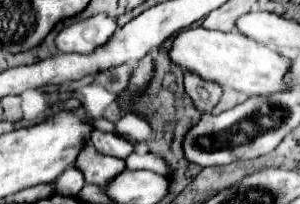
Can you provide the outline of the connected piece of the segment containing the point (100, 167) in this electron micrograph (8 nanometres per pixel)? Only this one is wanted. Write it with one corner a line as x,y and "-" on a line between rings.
83,148
77,156
75,166
85,174
85,182
97,186
103,186
105,182
117,178
117,174
121,174
127,168
125,160
97,154
93,148

